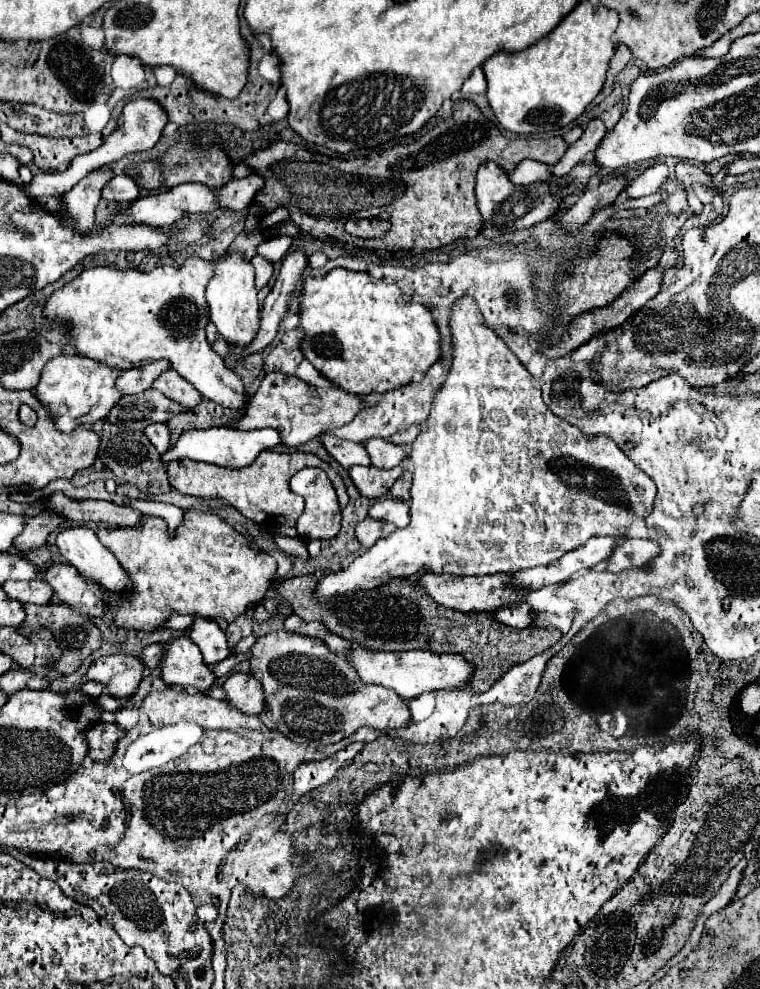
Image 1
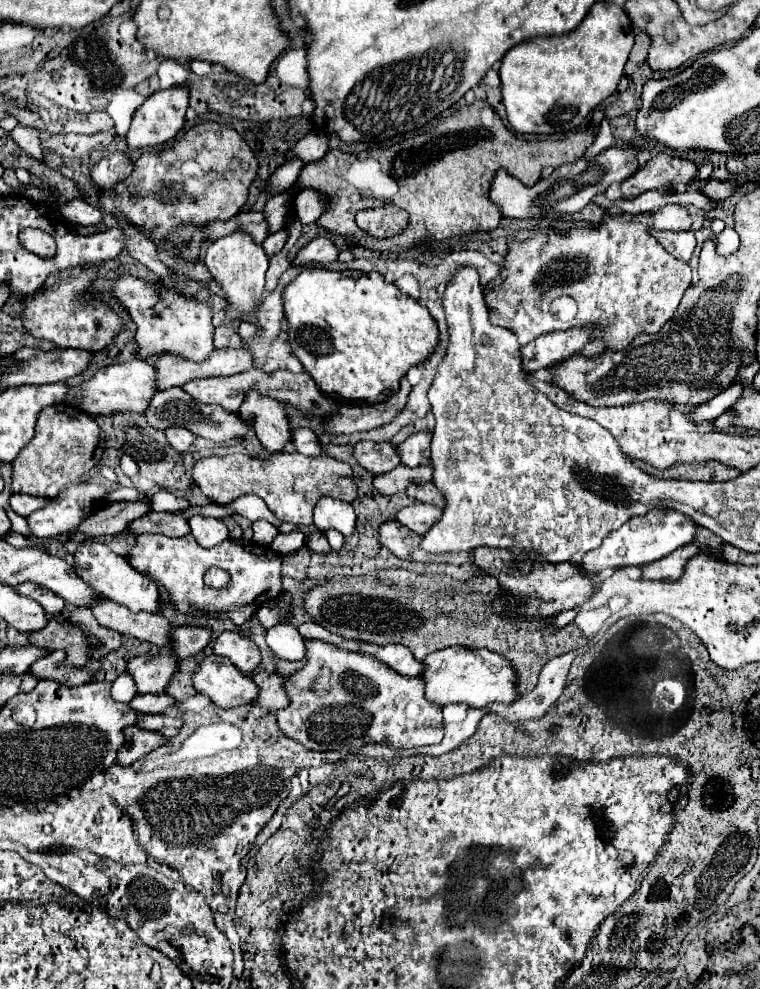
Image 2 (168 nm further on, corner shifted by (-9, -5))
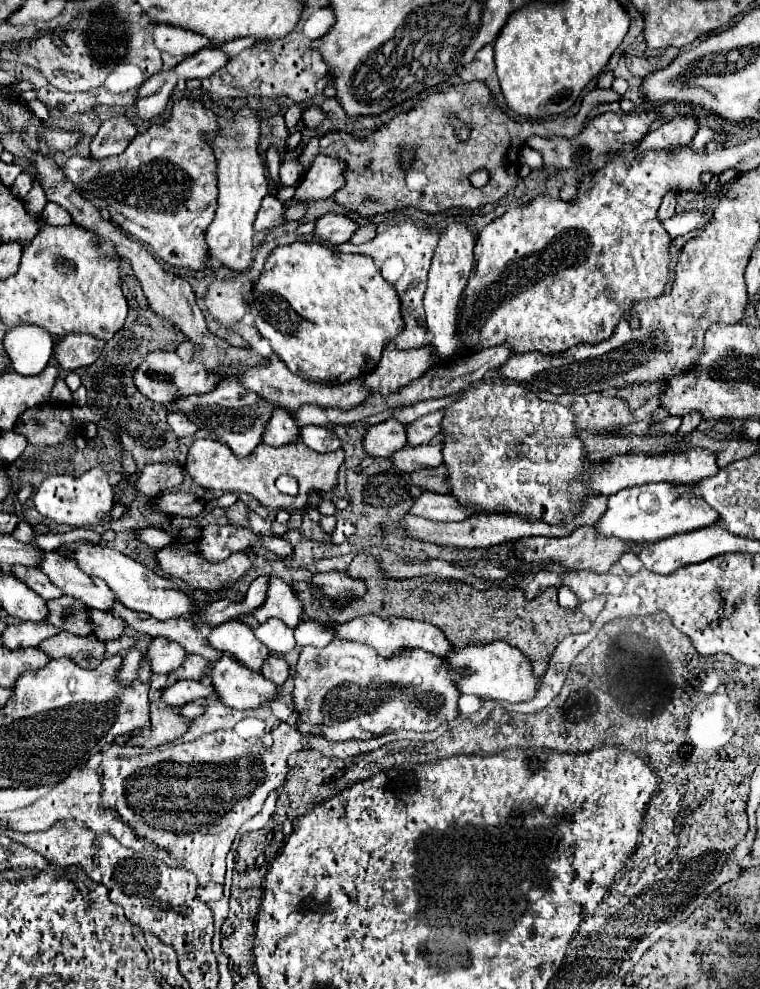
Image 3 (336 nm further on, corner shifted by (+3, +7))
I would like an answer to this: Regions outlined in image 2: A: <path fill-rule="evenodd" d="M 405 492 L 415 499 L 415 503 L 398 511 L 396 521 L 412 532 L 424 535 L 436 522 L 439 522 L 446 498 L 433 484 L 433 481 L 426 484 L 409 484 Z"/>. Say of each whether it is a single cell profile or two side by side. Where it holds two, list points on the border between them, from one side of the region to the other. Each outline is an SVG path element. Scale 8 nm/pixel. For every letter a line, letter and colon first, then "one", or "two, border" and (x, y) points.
A: two, border (415, 501), (438, 505), (442, 509)

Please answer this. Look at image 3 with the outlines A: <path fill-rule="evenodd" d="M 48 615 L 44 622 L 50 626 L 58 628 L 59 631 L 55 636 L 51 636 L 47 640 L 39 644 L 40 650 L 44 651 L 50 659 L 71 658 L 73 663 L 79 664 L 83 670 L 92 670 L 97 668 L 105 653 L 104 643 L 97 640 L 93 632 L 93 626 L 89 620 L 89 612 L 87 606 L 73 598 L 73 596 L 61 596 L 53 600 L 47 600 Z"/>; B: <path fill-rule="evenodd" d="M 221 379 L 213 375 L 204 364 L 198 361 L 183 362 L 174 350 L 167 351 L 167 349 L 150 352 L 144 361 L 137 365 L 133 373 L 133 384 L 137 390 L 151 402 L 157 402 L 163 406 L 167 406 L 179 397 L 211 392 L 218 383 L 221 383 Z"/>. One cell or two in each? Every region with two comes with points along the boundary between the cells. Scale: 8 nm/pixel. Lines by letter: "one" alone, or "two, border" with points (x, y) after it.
A: two, border (59, 631), (63, 629), (74, 635), (90, 635)
B: one

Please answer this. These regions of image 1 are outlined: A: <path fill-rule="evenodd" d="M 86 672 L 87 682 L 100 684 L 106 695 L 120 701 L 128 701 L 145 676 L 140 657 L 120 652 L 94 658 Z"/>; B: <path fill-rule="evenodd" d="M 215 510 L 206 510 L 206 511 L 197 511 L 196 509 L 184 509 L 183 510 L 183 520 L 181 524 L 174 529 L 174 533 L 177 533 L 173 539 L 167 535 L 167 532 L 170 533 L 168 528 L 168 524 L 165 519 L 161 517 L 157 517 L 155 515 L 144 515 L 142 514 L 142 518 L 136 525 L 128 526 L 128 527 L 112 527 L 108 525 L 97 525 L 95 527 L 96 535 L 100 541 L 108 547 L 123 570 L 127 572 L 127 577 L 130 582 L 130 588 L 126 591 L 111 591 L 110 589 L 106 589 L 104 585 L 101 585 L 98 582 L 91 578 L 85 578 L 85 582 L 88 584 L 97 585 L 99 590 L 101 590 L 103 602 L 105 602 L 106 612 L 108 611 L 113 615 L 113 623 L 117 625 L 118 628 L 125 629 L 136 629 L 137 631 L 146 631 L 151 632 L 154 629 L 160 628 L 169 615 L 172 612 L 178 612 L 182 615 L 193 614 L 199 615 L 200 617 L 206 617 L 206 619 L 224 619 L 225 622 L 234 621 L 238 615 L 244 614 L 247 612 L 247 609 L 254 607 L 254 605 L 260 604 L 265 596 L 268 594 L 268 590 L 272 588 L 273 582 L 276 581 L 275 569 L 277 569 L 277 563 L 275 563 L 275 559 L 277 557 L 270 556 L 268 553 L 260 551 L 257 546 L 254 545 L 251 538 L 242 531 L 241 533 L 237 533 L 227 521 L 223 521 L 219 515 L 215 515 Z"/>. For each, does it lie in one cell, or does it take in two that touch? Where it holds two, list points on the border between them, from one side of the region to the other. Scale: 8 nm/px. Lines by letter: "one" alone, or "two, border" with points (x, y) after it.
A: one
B: one

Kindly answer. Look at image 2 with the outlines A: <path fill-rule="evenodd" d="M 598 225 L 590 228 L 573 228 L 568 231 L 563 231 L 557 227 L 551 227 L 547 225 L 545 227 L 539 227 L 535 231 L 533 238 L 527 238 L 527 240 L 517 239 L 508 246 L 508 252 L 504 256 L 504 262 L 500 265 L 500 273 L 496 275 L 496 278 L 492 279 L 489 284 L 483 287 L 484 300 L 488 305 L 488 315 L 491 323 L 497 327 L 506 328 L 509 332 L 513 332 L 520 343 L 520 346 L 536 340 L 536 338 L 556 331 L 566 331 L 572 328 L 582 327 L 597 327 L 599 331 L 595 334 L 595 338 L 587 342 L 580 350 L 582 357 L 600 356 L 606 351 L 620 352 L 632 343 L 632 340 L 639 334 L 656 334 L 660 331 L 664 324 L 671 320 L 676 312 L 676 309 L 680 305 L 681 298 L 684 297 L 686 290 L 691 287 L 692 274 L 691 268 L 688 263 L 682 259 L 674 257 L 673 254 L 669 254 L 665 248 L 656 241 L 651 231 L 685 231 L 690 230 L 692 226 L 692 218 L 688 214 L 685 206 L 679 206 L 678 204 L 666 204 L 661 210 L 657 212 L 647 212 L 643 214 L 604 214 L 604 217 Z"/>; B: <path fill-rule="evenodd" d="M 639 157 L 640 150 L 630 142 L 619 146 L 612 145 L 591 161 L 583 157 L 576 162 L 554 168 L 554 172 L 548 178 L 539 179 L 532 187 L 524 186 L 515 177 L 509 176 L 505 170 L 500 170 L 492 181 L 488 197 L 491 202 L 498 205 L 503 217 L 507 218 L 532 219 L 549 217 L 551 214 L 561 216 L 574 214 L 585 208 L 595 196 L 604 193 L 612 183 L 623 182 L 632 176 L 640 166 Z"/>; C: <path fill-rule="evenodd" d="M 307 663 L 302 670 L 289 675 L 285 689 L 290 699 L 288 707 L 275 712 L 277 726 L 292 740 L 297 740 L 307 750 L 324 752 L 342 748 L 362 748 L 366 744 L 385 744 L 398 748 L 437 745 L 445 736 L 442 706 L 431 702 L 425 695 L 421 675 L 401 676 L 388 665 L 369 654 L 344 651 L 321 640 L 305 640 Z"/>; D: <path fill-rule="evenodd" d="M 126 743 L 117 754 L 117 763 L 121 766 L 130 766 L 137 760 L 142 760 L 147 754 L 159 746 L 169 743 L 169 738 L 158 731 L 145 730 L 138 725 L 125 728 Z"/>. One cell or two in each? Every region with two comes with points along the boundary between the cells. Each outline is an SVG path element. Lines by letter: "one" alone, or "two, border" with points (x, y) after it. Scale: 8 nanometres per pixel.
A: one
B: one
C: one
D: one

